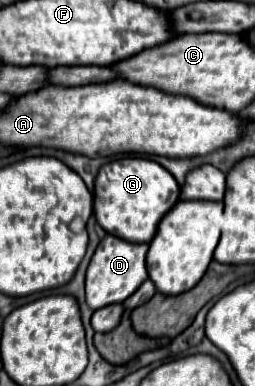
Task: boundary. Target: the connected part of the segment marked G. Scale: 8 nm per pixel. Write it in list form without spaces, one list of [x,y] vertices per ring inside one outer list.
[[[121,158],[101,166],[95,178],[95,218],[99,226],[127,242],[151,242],[159,220],[179,202],[179,184],[163,166],[147,158]]]

